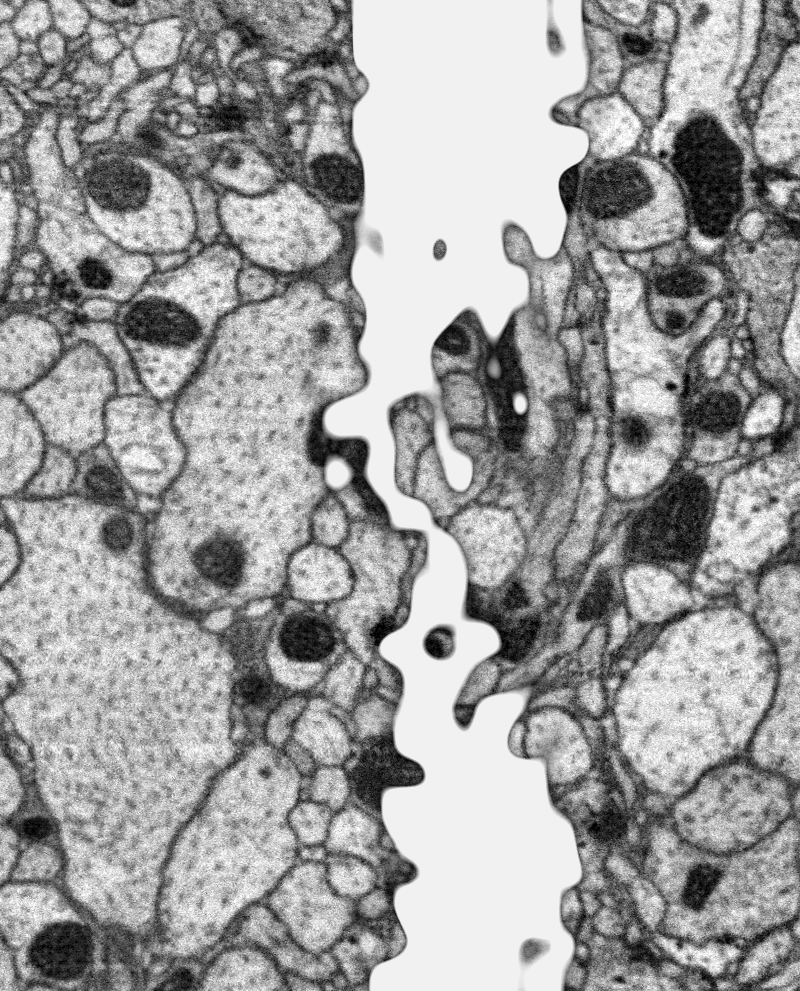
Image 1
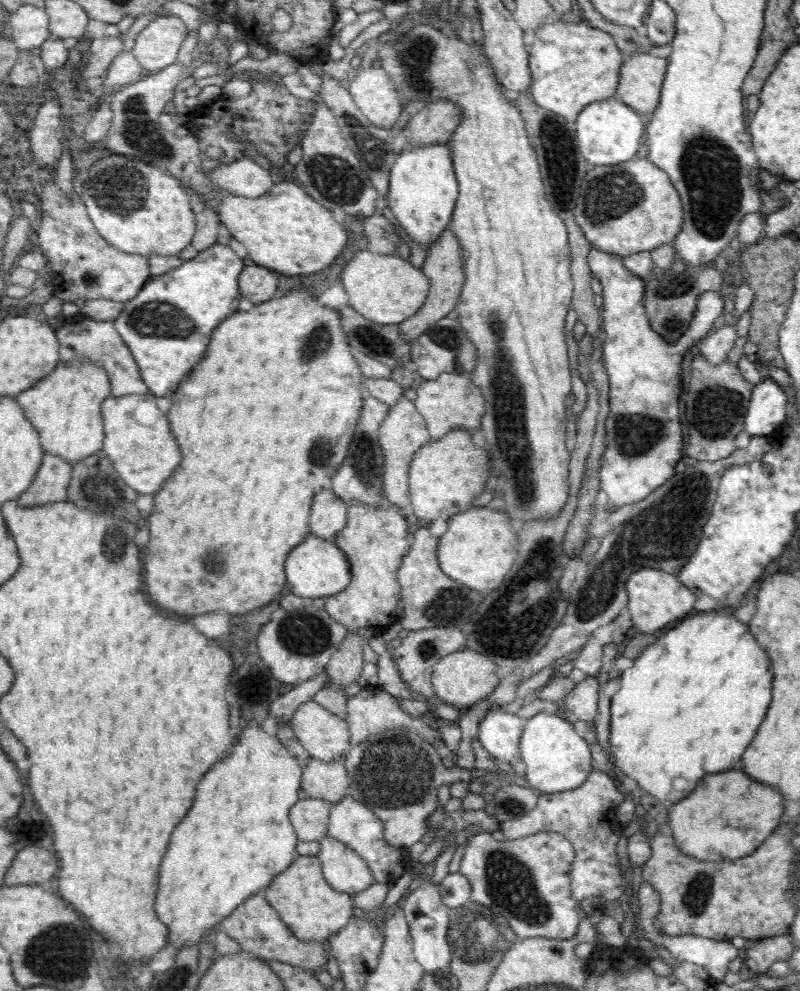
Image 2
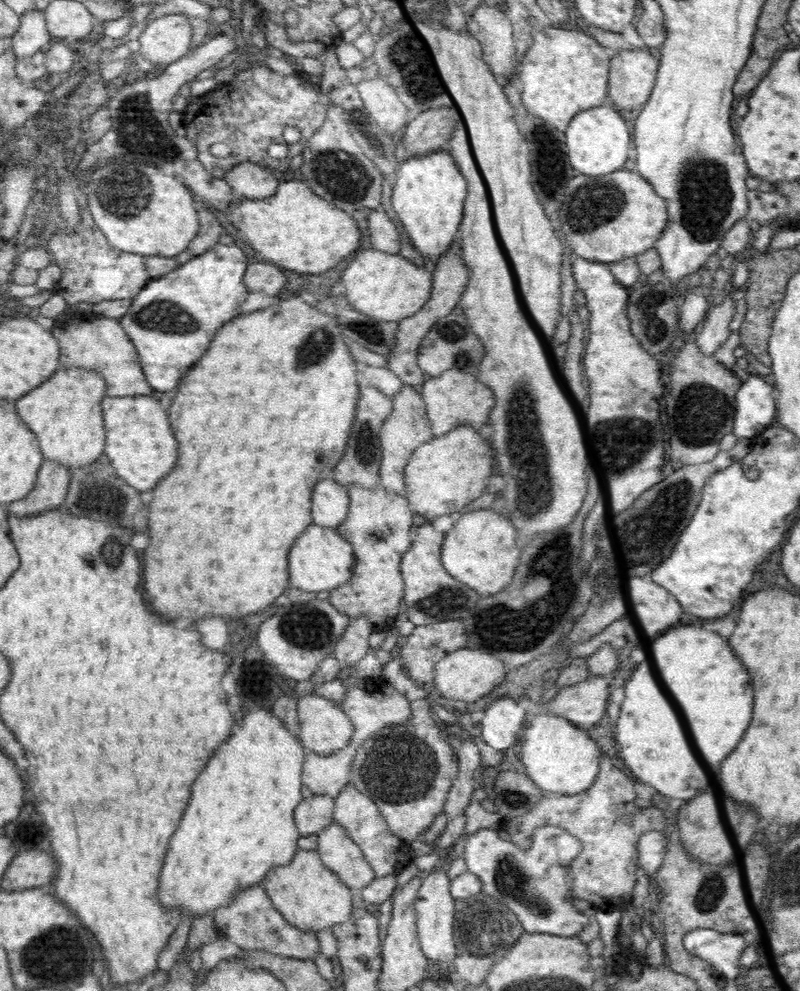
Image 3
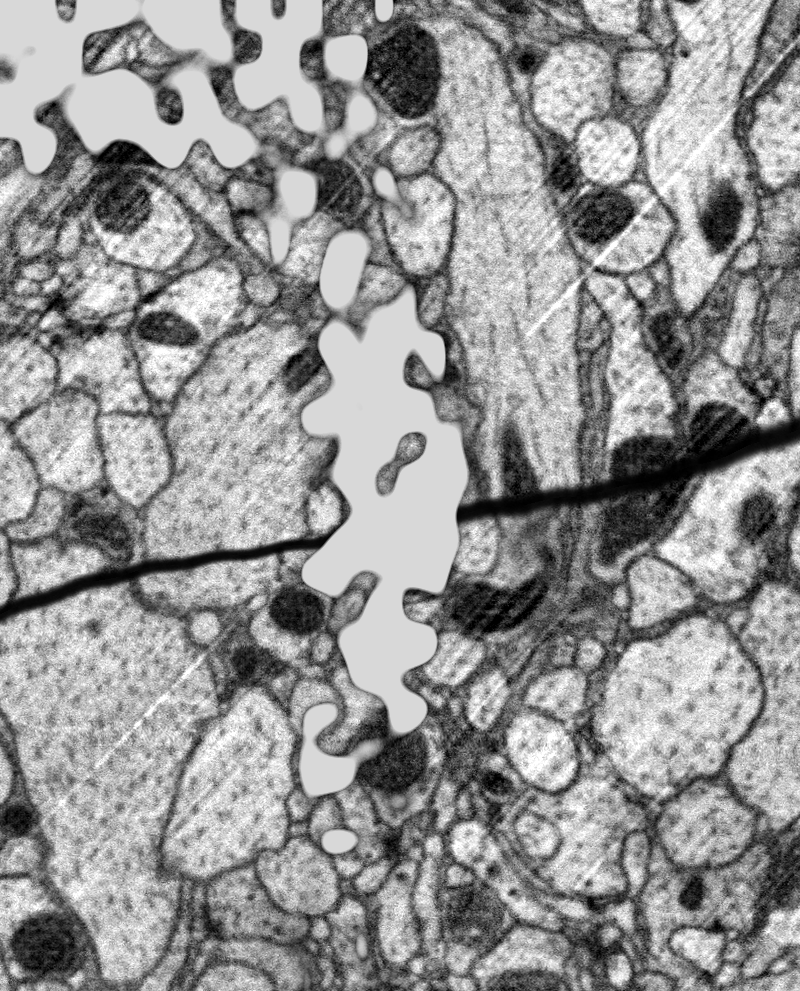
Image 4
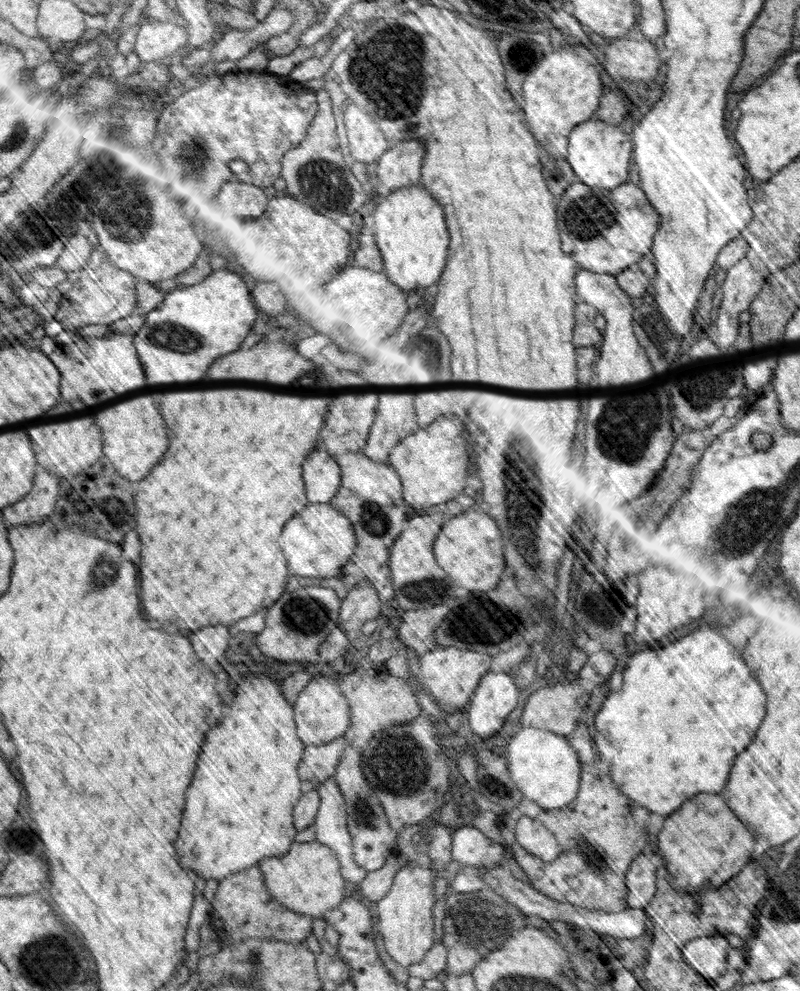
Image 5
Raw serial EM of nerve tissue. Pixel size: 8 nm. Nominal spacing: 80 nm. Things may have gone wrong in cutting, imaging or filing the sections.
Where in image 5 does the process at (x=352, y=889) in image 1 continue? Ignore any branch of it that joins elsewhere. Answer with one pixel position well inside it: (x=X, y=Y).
(x=331, y=825)

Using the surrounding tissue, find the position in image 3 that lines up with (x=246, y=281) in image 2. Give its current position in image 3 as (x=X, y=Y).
(x=251, y=279)

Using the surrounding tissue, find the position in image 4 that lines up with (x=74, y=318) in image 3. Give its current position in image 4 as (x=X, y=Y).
(x=74, y=332)

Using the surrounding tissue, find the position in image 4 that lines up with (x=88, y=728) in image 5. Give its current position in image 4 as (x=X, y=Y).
(x=79, y=712)

